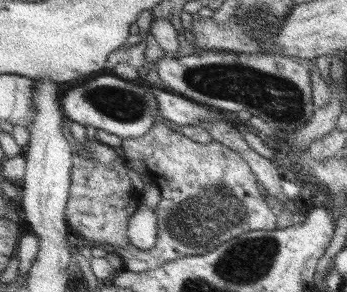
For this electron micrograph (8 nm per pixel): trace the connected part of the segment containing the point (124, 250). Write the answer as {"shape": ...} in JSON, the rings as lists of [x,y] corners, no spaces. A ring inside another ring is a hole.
{"shape":[[[156,118],[150,130],[140,138],[122,138],[120,150],[124,152],[124,160],[116,156],[110,164],[100,164],[80,154],[72,156],[64,218],[68,228],[80,238],[102,246],[110,254],[118,254],[126,272],[140,274],[178,258],[208,254],[242,232],[280,228],[278,216],[264,202],[262,186],[256,182],[256,176],[236,152],[218,142],[196,144]],[[134,162],[144,164],[152,184],[160,190],[160,202],[154,208],[156,242],[150,250],[138,250],[126,238],[128,220],[138,210],[140,200],[140,192],[134,192],[126,174],[128,164]]]}

